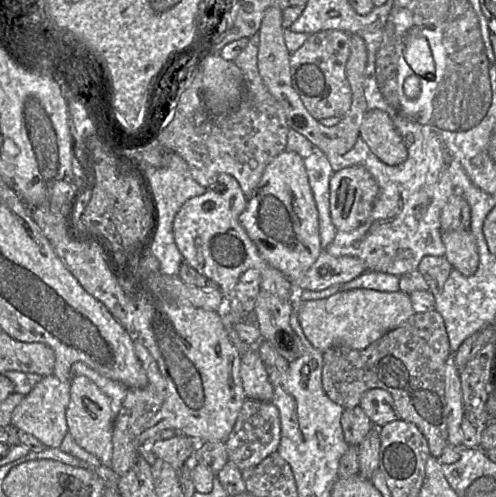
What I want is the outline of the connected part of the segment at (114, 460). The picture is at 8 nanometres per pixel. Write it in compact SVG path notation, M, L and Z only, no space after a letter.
M135 341L135 353L146 371L148 383L142 388L128 388L122 406L114 419L112 432L113 448L109 467L119 477L125 475L136 463L139 456L137 438L147 428L147 424L159 411L165 399L166 385L162 380L156 362L148 350L137 341Z

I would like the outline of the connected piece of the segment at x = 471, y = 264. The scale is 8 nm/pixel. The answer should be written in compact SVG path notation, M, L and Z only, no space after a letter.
M469 229L442 233L445 244L445 258L464 276L473 275L479 264L477 243Z

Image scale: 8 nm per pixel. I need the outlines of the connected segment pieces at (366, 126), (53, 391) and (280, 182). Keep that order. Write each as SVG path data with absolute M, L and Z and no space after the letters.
M379 109L366 112L360 126L360 138L385 164L398 165L407 158L407 150L389 115Z
M46 376L23 398L12 415L11 425L37 438L47 448L59 448L69 434L66 413L70 401L70 381L62 382L56 376Z
M285 150L265 168L239 221L256 245L260 256L289 279L297 279L323 251L319 232L319 215L303 159Z

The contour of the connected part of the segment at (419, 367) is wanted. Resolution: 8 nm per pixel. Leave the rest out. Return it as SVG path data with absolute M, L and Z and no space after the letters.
M436 310L414 313L397 328L387 332L361 350L335 346L322 352L322 386L327 396L344 409L359 406L364 393L372 389L385 390L394 400L400 420L418 427L428 442L431 457L439 458L448 446L449 407L445 399L444 371L448 358L454 353L450 349L444 320Z

